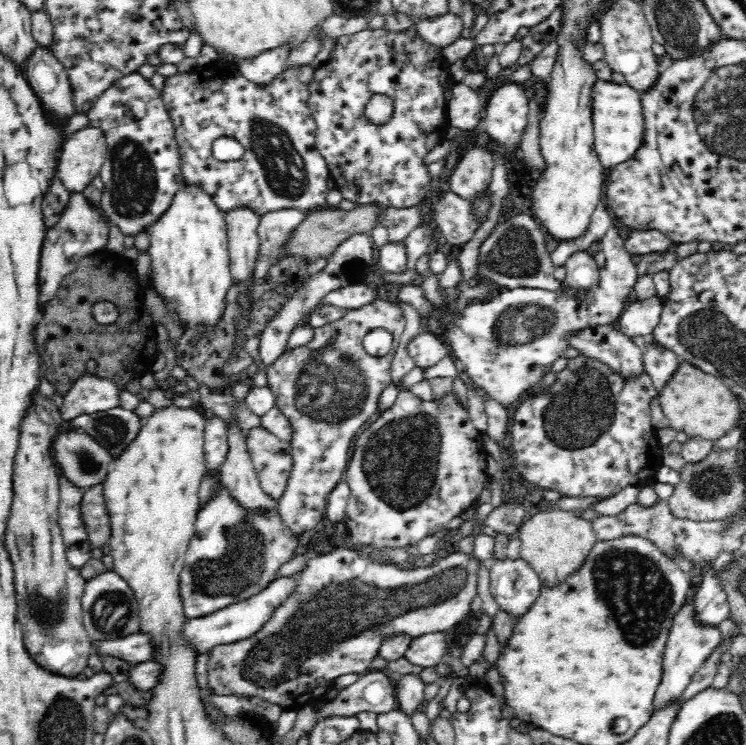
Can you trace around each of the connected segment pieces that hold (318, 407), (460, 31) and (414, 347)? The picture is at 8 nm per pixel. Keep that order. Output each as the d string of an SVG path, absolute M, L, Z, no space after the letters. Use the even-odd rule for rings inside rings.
M376 298L373 303L365 304L347 313L334 322L319 328L313 328L314 337L302 348L285 352L273 365L265 368L267 385L275 396L278 407L291 422L291 456L293 467L286 488L277 500L278 518L282 519L282 530L288 535L298 537L308 530L314 531L325 522L325 510L328 508L329 494L342 480L342 474L349 466L350 448L355 444L355 437L380 412L378 398L390 384L390 362L395 349L399 346L405 327L403 310L400 305ZM382 328L393 337L393 348L384 356L368 355L362 340L370 330Z
M450 12L434 18L420 19L413 26L416 27L418 38L440 50L450 46L467 32L461 17Z
M436 330L420 332L407 345L406 353L414 359L416 366L426 369L451 355L448 346Z

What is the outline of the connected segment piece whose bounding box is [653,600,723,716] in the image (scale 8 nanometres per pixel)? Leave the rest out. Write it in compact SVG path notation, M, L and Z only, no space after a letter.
M692 600L673 616L673 625L670 629L665 651L663 654L663 674L661 684L654 695L653 716L658 710L664 710L676 702L682 701L688 684L698 669L708 660L712 651L721 644L723 637L718 627L702 627L692 619Z

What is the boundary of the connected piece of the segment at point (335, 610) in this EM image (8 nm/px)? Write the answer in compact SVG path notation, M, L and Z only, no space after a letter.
M345 545L318 554L309 559L306 569L296 575L294 592L274 610L256 634L210 650L207 665L210 690L216 695L259 697L279 705L282 710L296 712L310 706L312 701L327 699L336 678L369 671L368 666L379 656L384 639L395 634L414 638L422 636L422 633L454 629L477 598L479 564L473 553L460 550L438 558L430 566L418 568L412 564L378 564L371 556Z

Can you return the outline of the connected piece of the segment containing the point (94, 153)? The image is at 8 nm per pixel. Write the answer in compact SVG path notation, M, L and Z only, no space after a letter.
M90 126L69 136L62 147L57 176L72 195L82 195L92 179L100 174L107 157L106 137Z

